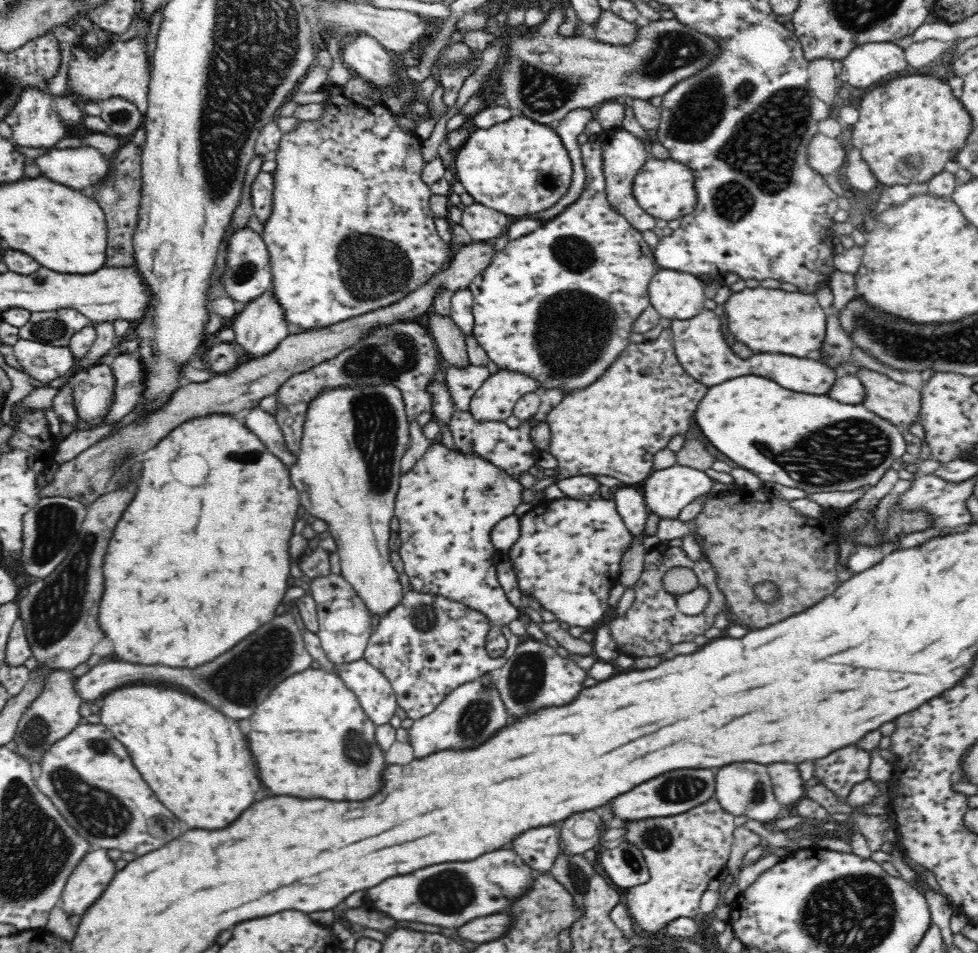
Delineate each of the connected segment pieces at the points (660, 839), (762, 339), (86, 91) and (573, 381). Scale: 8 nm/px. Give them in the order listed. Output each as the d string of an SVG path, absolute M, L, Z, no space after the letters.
M714 796L682 814L626 821L623 827L628 832L621 840L642 851L650 873L646 884L622 895L636 926L655 934L664 932L666 926L677 918L696 918L702 894L706 892L710 880L718 878L729 861L737 825L735 816L726 812Z
M746 287L738 294L732 293L730 300L724 305L726 312L724 313L724 322L728 322L728 328L724 328L724 332L728 330L734 340L744 342L748 348L756 350L756 352L778 352L778 354L790 354L790 356L798 356L798 358L806 358L812 350L818 350L824 342L826 332L826 314L817 301L814 294L806 294L797 292L787 292L783 289L770 289L764 287L748 288Z
M137 36L128 41L116 41L110 43L110 46L103 50L96 58L92 58L91 52L82 42L78 46L74 46L72 49L73 56L70 61L70 67L68 70L67 84L69 86L66 93L71 94L79 105L83 108L87 102L101 102L102 100L120 97L126 98L129 102L132 102L140 112L145 115L148 109L148 84L150 80L150 66L151 62L147 60L146 47L147 42L145 38Z
M586 142L582 145L582 161L586 173L586 184L582 194L572 204L567 206L562 213L549 221L545 221L538 230L532 231L520 238L509 240L504 249L498 250L492 258L492 264L477 274L469 284L469 289L474 295L473 305L473 336L478 344L484 348L499 370L513 370L520 374L527 374L539 382L540 389L552 390L559 388L566 393L574 392L578 388L586 388L594 384L598 378L612 366L612 362L622 354L630 342L632 324L636 318L651 306L649 300L650 279L659 271L650 245L645 241L642 232L636 230L621 214L618 214L608 202L605 191L605 174L603 172L602 145L600 142Z

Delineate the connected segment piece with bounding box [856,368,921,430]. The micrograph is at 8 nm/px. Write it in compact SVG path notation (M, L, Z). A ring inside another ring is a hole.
M860 368L856 376L862 380L866 388L862 404L868 410L890 420L902 430L908 430L914 421L919 422L921 392L916 388L905 383L894 382L888 376L866 368Z

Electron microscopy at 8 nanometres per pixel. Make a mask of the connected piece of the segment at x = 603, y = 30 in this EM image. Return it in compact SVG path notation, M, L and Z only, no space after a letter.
M602 10L600 20L592 26L594 34L602 43L613 46L632 45L636 41L638 24L620 18L611 10Z

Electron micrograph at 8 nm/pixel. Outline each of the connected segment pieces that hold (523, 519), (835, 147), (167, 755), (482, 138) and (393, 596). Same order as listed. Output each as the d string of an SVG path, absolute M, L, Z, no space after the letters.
M562 497L533 505L533 510L520 517L520 538L504 555L516 571L521 594L535 598L543 608L555 614L559 622L585 628L604 618L610 588L619 582L623 552L628 550L633 538L612 499L572 500Z
M816 133L807 146L807 163L822 177L840 172L846 158L844 148L836 138Z
M138 682L109 691L103 695L99 707L101 723L128 749L134 767L154 794L190 828L224 828L254 802L254 794L260 790L260 780L246 736L240 732L236 720L203 699L174 690L170 692L168 686Z
M520 114L510 118L510 122L498 123L496 128L490 130L472 130L472 136L464 150L460 150L455 161L456 180L460 181L468 190L470 196L476 198L475 202L484 204L488 208L497 210L508 216L528 216L542 210L552 208L570 188L573 167L570 155L553 126L534 122Z
M370 385L359 387L338 387L335 389L322 389L318 396L315 396L309 404L306 411L303 435L301 440L301 448L297 452L296 462L290 469L290 479L294 483L294 487L300 493L300 504L304 506L308 515L314 516L315 519L324 520L328 525L328 532L332 536L329 542L340 557L340 565L342 569L341 576L354 587L356 593L370 610L372 616L382 616L385 612L392 610L402 600L406 591L402 589L402 584L399 581L399 574L392 565L390 559L389 540L390 540L390 522L395 517L394 502L396 502L396 494L400 488L400 477L403 473L400 471L400 460L410 448L410 422L408 422L408 415L406 415L406 405L404 405L404 397L402 391L396 385Z

